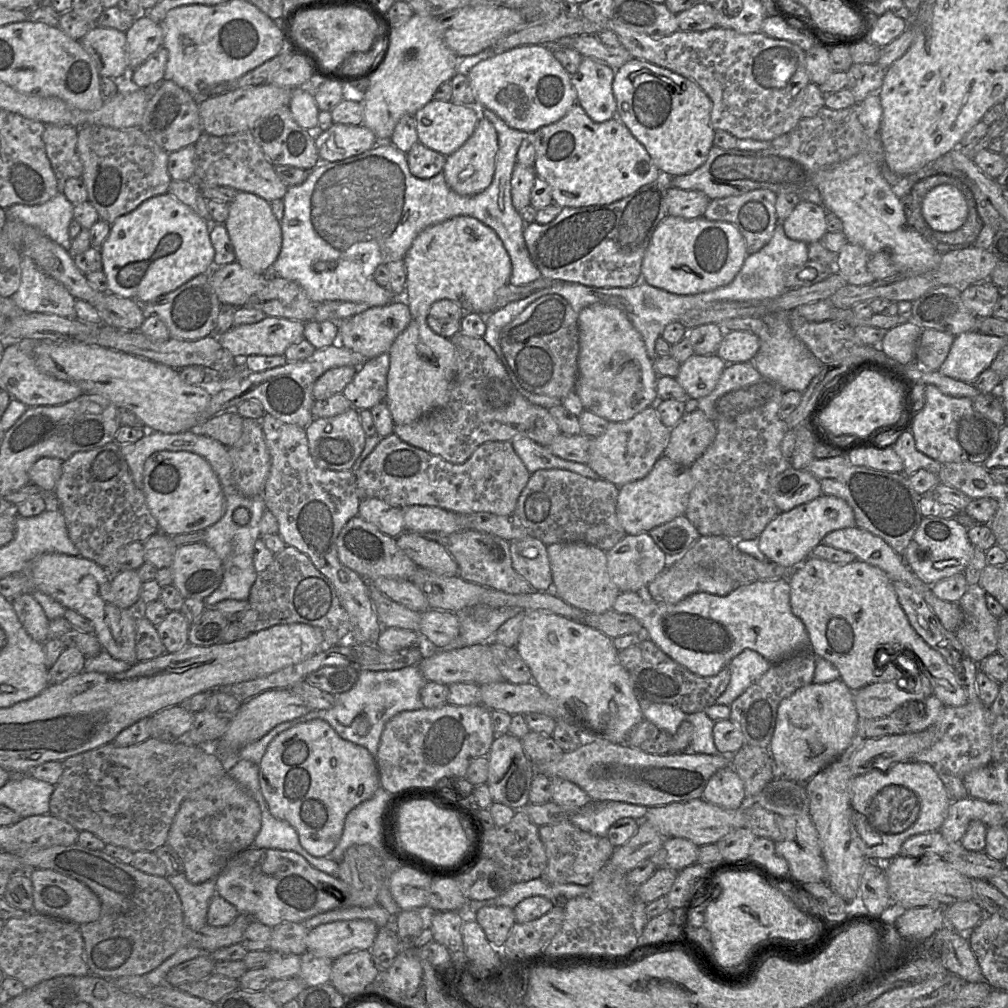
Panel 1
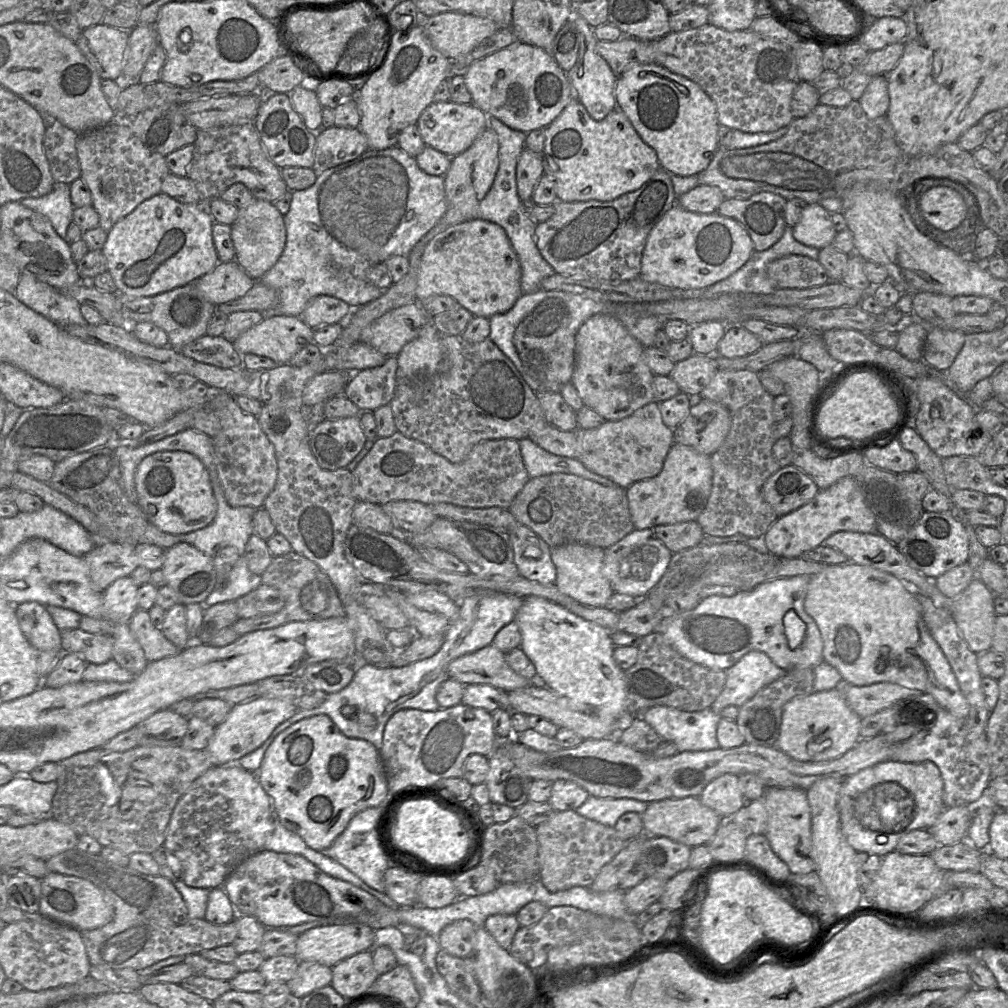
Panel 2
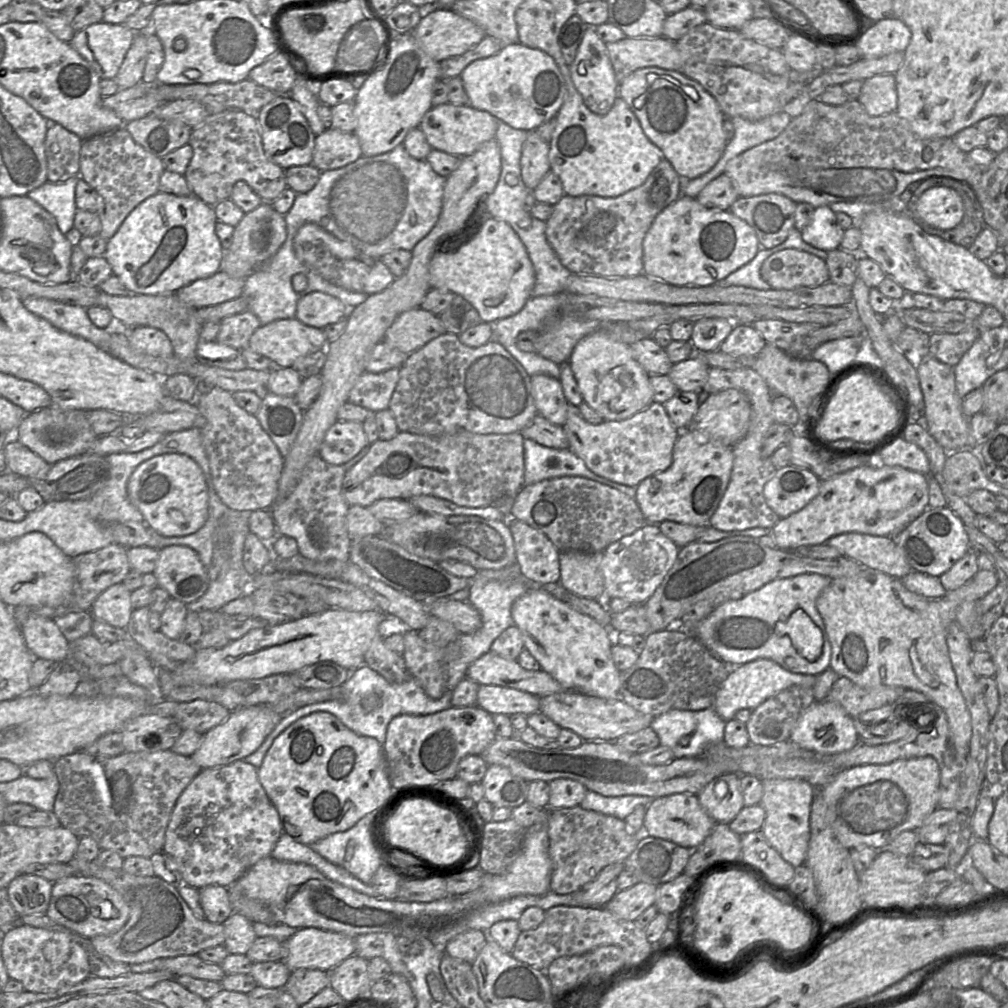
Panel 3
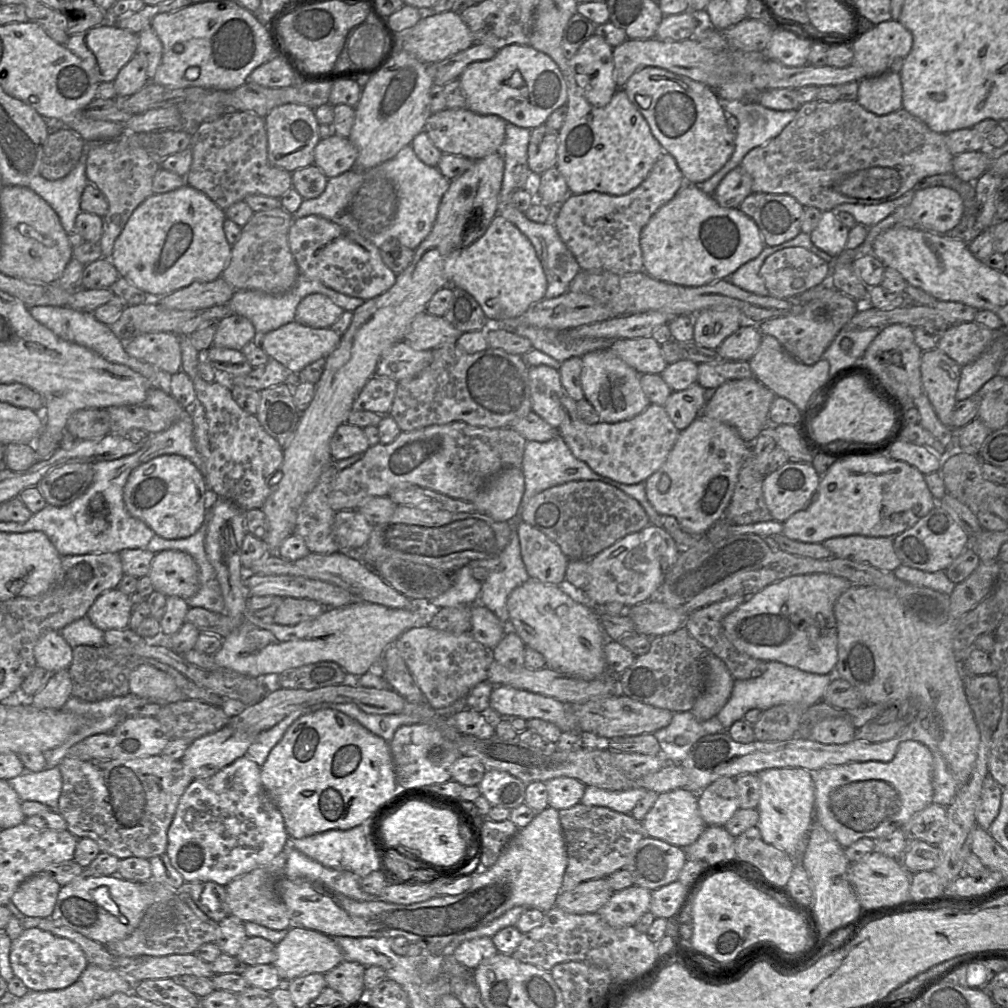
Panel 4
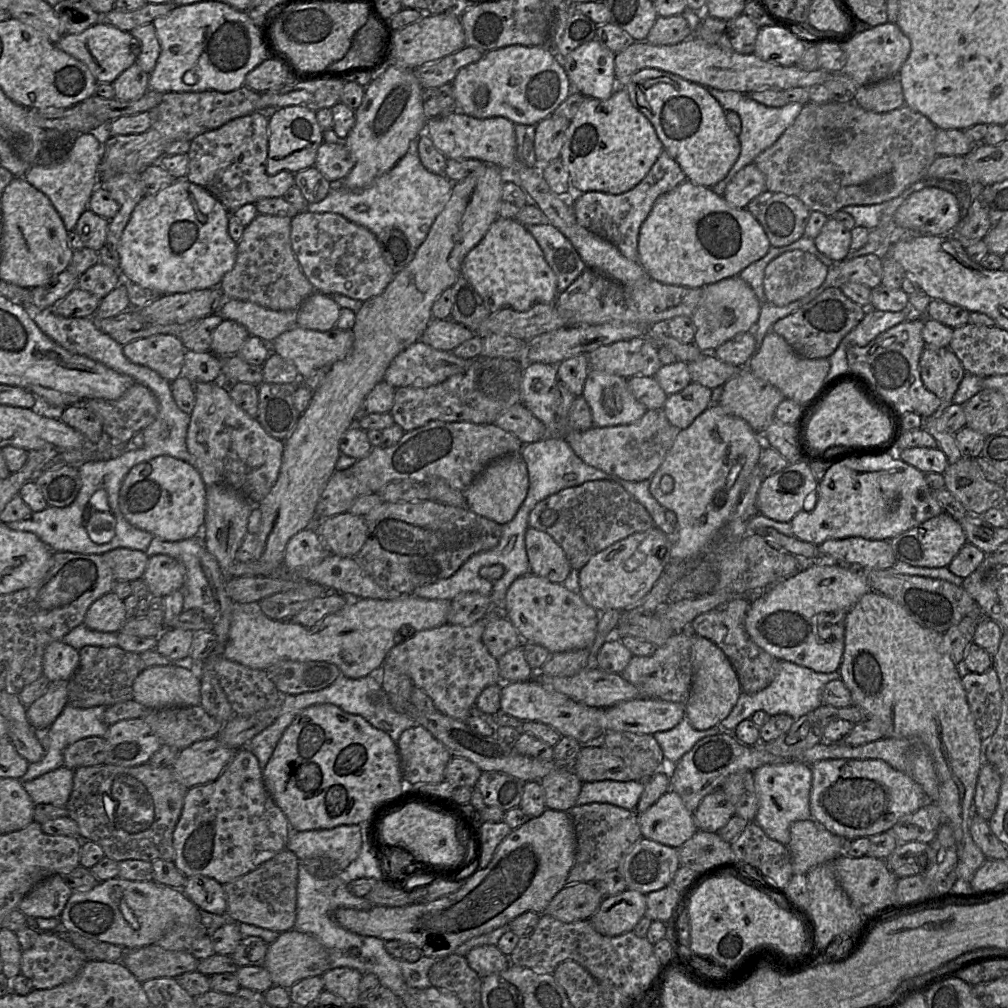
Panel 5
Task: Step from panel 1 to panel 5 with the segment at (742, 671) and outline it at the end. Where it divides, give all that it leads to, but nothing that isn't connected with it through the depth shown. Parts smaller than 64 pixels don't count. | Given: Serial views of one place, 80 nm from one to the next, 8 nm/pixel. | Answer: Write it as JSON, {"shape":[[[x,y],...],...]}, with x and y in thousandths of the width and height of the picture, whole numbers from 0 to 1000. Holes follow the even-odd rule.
{"shape":[[[774,655],[772,657],[772,668],[767,676],[760,683],[750,688],[736,686],[726,705],[714,717],[714,720],[719,726],[727,727],[734,716],[745,712],[753,704],[759,705],[764,710],[782,708],[789,714],[792,714],[795,710],[809,704],[816,698],[815,686],[818,680],[832,673],[834,673],[832,666],[824,668],[811,667],[786,656]]]}

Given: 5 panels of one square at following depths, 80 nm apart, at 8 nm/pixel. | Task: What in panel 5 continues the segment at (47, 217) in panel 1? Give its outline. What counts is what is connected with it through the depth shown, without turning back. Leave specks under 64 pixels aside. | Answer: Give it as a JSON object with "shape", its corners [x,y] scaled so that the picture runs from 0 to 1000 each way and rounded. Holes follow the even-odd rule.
{"shape":[[[107,123],[94,132],[80,132],[63,161],[51,165],[35,162],[23,175],[26,181],[50,198],[67,230],[73,228],[80,212],[87,208],[90,192],[97,186],[97,167],[102,155],[102,144],[109,135],[113,134],[107,133]]]}

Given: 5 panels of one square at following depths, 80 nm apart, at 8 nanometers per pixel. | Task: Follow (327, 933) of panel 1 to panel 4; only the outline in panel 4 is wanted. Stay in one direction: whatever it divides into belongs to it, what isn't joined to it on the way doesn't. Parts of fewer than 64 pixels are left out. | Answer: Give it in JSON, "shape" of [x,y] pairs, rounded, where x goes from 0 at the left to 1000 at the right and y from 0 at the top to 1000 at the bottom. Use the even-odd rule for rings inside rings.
{"shape":[[[288,920],[283,931],[274,938],[271,957],[283,975],[310,965],[322,966],[339,953],[339,943],[330,930],[301,920]]]}

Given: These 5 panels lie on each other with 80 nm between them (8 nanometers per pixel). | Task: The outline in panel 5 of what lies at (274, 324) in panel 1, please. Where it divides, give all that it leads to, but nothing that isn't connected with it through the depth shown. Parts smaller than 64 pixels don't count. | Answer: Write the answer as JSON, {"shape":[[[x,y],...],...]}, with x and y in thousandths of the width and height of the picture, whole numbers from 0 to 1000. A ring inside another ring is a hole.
{"shape":[[[293,322],[273,335],[268,340],[268,345],[270,349],[293,362],[298,370],[298,378],[302,378],[319,363],[329,362],[333,358],[341,356],[347,349],[349,342],[350,330],[348,327],[338,327],[331,324],[319,329]]]}

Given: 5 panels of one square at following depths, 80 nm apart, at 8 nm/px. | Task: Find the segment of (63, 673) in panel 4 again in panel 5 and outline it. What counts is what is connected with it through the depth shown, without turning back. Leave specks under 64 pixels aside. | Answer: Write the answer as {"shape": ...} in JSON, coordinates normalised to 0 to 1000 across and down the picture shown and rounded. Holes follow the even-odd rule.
{"shape":[[[50,676],[46,687],[26,702],[27,712],[37,725],[48,723],[67,698],[67,676]]]}

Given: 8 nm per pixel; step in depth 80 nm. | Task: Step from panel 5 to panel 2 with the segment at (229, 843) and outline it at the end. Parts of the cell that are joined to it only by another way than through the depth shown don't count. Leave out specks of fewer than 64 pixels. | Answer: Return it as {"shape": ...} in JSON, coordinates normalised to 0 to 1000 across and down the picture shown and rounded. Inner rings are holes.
{"shape":[[[237,758],[212,760],[195,772],[177,794],[168,818],[163,840],[173,847],[182,860],[181,873],[188,880],[220,880],[231,863],[249,848],[261,842],[273,820],[272,797],[255,773],[255,768]]]}

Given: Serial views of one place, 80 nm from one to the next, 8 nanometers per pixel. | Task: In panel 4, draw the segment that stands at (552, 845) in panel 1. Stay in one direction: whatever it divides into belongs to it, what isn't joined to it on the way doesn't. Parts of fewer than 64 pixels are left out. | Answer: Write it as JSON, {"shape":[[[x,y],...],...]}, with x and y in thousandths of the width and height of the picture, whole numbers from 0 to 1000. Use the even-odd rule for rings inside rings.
{"shape":[[[573,797],[555,804],[556,817],[563,843],[563,860],[559,868],[557,884],[563,884],[573,877],[602,871],[625,855],[632,837],[640,829],[637,815],[626,808],[618,808],[597,800],[581,800]]]}

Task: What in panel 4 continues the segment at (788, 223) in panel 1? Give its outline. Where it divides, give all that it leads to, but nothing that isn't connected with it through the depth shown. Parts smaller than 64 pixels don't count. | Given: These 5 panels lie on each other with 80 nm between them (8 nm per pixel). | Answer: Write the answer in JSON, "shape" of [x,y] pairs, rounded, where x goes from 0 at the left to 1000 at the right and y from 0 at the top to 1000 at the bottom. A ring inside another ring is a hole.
{"shape":[[[816,209],[803,234],[811,246],[828,256],[838,249],[842,229],[827,209]]]}

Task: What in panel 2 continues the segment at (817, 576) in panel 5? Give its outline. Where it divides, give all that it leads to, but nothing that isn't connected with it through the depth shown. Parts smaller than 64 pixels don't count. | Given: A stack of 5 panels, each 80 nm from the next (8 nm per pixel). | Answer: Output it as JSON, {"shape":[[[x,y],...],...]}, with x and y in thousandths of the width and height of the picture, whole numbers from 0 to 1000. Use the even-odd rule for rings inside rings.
{"shape":[[[804,570],[775,572],[753,579],[744,585],[736,585],[727,591],[706,590],[697,594],[688,604],[669,609],[657,615],[653,626],[659,630],[666,641],[677,651],[709,665],[721,665],[737,650],[752,645],[760,648],[774,663],[782,666],[791,663],[809,663],[817,656],[816,635],[809,615],[798,603]],[[783,605],[788,605],[800,618],[800,631],[791,643],[785,643],[777,619]]]}

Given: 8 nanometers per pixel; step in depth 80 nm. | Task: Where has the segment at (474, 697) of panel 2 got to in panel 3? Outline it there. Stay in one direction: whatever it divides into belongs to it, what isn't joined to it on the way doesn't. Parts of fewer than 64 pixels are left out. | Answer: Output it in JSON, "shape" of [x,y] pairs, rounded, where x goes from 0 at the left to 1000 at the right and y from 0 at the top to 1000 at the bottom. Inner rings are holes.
{"shape":[[[476,680],[473,700],[487,709],[511,707],[522,710],[535,706],[536,691],[516,685],[492,680]]]}

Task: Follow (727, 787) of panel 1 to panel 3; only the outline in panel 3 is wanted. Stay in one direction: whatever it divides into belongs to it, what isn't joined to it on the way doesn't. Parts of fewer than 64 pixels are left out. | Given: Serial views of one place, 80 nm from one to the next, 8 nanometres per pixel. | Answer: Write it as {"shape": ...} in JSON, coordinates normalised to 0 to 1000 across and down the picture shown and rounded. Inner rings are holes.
{"shape":[[[718,768],[706,774],[691,790],[710,817],[724,817],[738,802],[732,768]]]}

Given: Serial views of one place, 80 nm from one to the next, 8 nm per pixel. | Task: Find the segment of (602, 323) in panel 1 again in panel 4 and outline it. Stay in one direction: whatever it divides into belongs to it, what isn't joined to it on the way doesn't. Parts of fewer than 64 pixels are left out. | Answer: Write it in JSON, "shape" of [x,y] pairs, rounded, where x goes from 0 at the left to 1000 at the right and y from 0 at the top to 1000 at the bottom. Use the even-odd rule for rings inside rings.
{"shape":[[[604,347],[583,349],[576,354],[576,383],[579,395],[592,409],[595,419],[610,420],[637,410],[646,400],[635,382],[635,373]]]}

